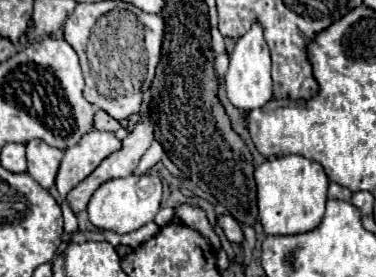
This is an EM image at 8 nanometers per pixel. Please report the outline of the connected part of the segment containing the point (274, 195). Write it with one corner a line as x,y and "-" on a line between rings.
300,155
274,157
254,169
254,179
258,187
258,221
266,235
304,233
320,223
328,199
328,177
320,163

